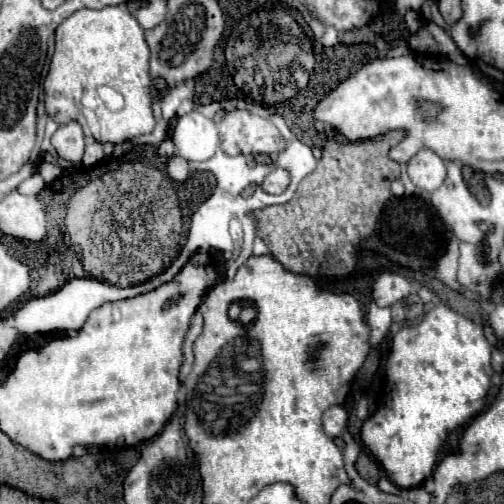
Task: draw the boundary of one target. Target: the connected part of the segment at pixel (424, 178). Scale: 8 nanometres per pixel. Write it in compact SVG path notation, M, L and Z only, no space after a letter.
M424 149L408 161L408 175L420 189L434 191L446 179L446 163L436 153Z

